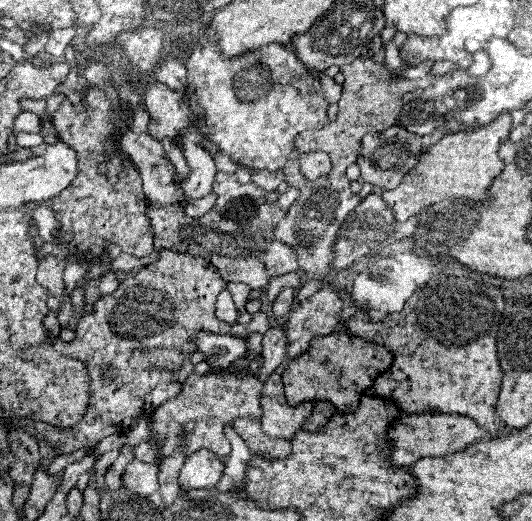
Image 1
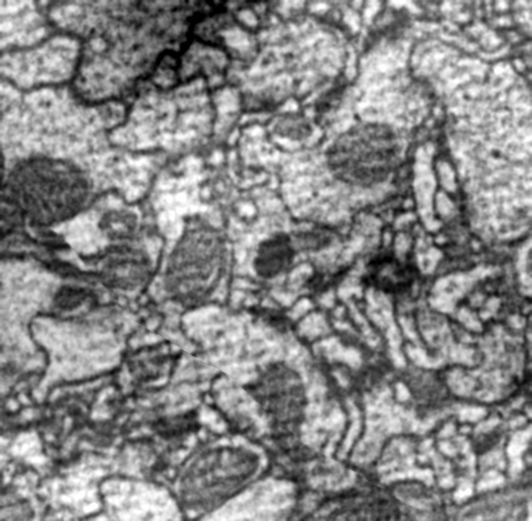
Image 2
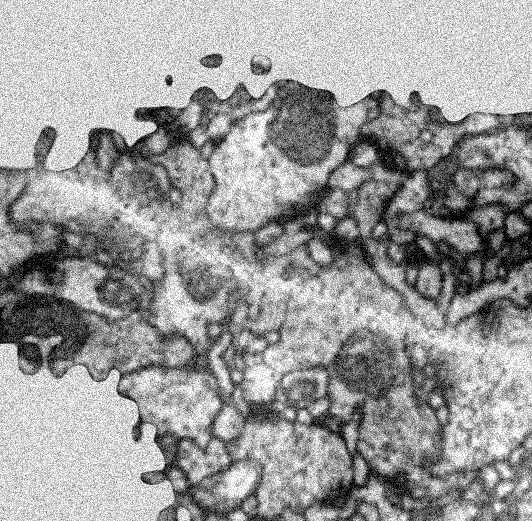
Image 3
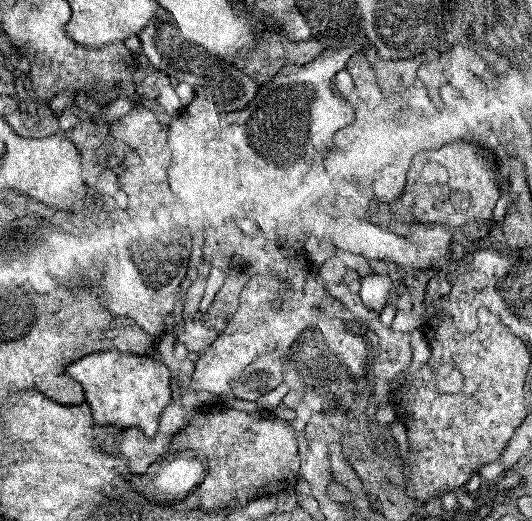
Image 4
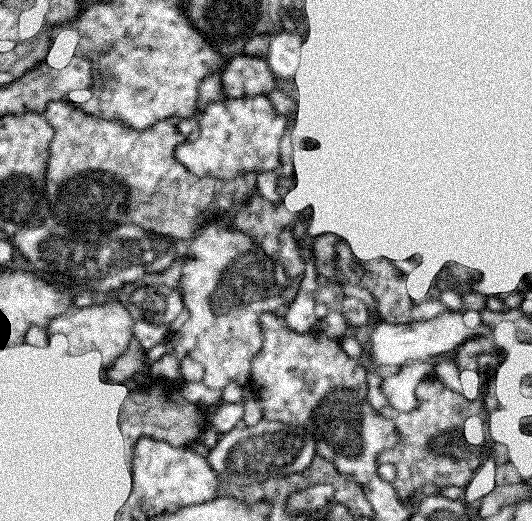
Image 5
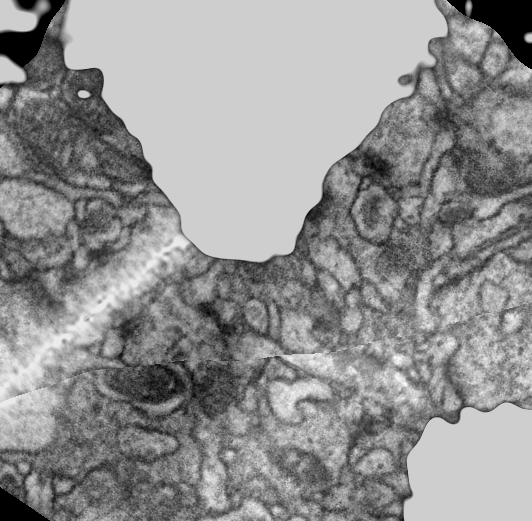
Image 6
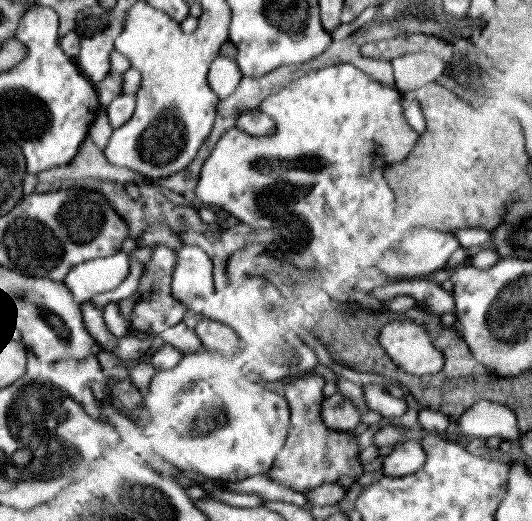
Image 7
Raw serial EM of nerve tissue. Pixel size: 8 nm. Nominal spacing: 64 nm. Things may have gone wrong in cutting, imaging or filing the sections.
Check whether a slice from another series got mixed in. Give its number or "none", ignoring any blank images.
7

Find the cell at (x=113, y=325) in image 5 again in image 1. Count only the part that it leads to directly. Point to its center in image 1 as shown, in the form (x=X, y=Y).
(x=462, y=166)

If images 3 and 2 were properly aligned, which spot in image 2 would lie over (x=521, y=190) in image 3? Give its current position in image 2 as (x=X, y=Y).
(x=495, y=340)

